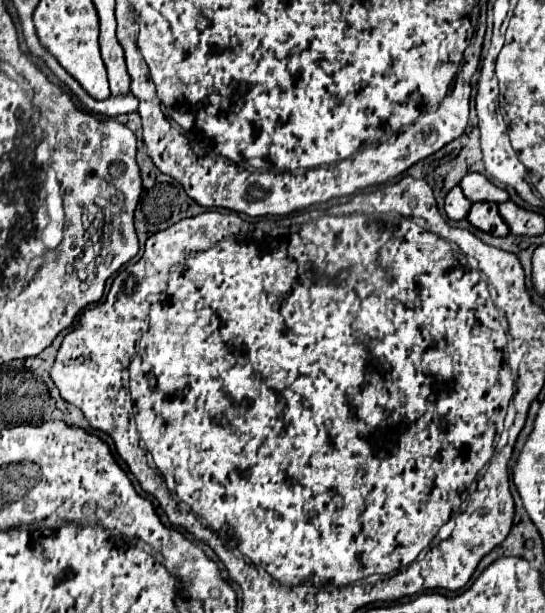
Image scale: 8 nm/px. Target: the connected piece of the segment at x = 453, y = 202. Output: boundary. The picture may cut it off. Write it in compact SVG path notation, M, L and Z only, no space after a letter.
M454 187L448 195L446 195L446 215L452 219L452 221L460 221L460 219L466 219L468 211L470 211L470 201L464 197L462 189L460 187Z

